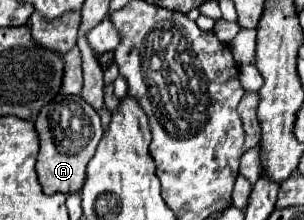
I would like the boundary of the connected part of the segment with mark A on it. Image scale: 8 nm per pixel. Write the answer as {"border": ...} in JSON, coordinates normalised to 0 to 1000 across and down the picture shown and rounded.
{"border":[[[220,436],[220,464],[168,464],[141,482],[128,536],[115,545],[128,600],[128,709],[122,709],[122,800],[148,882],[240,882],[273,855],[286,800],[286,736],[313,700],[319,645],[339,618],[326,518],[266,436]]]}

